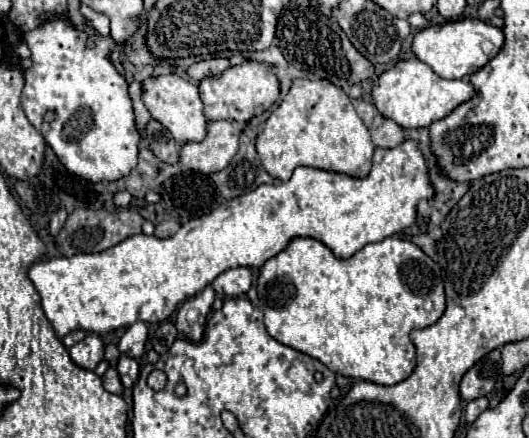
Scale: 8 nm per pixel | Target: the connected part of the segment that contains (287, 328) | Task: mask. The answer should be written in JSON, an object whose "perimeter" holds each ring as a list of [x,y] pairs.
{"perimeter":[[[295,237],[259,269],[257,293],[265,313],[267,333],[273,339],[319,359],[333,373],[379,385],[401,383],[413,373],[415,347],[409,333],[433,325],[445,311],[439,265],[415,243],[399,237],[369,243],[349,259],[335,257],[327,245],[313,237]]]}

